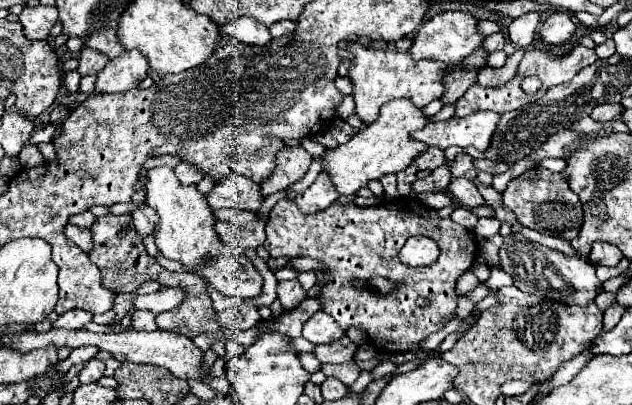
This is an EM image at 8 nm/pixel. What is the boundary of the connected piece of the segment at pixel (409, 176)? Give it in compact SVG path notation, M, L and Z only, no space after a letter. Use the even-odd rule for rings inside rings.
M411 164L411 166L407 166L405 170L401 170L401 172L397 172L395 176L397 176L397 184L399 184L399 194L401 196L407 196L409 194L409 186L417 180L417 166L415 164Z

